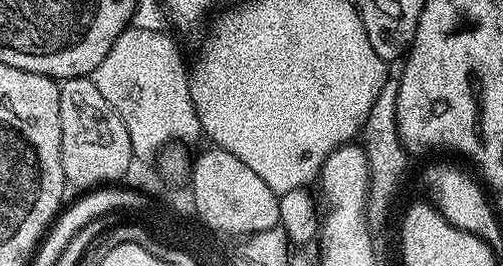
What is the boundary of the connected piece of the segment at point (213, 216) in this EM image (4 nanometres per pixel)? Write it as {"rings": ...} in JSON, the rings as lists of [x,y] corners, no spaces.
{"rings":[[[207,146],[207,151],[194,155],[192,162],[197,166],[191,175],[194,189],[198,192],[198,207],[207,215],[212,226],[229,228],[237,235],[245,236],[256,231],[267,231],[278,227],[278,196],[252,171],[234,152],[222,147]]]}

